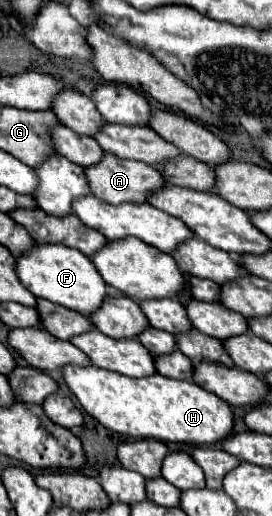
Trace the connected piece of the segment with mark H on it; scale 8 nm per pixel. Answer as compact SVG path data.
M63 366L61 372L83 410L111 432L133 438L155 438L161 442L213 444L227 438L233 430L233 412L229 404L195 382L171 380L161 374L129 378L97 366Z

